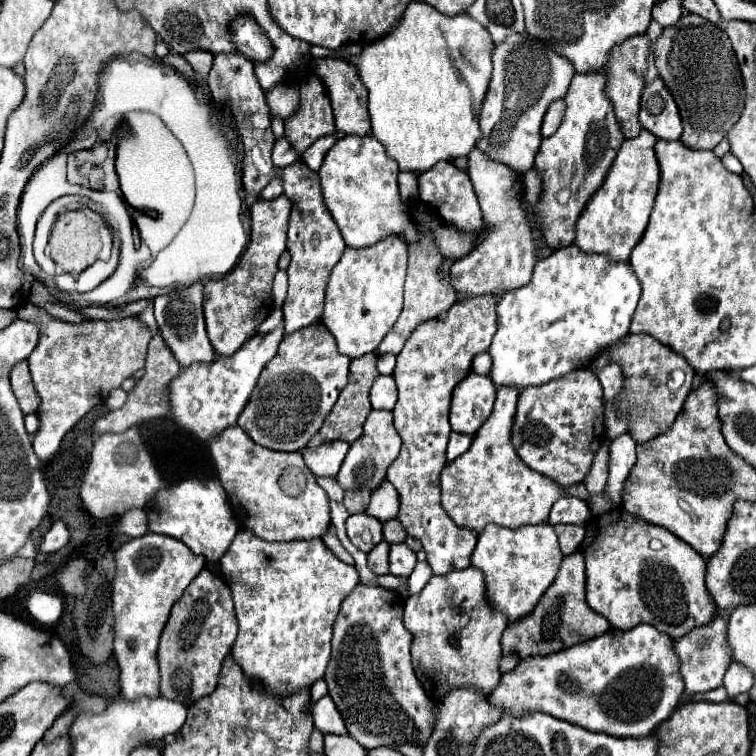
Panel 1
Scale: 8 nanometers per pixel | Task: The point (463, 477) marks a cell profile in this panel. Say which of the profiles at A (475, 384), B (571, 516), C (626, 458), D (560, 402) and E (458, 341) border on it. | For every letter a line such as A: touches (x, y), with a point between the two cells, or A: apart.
A: touches (489, 415)
B: touches (558, 498)
C: touches (610, 498)
D: touches (526, 463)
E: touches (446, 510)

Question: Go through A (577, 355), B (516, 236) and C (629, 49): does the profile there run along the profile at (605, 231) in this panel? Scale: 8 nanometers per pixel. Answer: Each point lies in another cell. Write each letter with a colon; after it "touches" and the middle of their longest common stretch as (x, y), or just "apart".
A: touches (599, 253)
B: apart
C: touches (636, 136)

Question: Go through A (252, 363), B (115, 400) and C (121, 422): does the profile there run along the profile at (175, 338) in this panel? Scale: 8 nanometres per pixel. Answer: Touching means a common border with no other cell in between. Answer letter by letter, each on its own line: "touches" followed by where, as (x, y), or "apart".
A: touches (201, 362)
B: apart
C: touches (170, 350)

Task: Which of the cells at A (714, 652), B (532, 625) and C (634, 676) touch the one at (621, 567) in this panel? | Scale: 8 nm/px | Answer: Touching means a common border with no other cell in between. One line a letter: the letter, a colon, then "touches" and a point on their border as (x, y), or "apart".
A: touches (696, 627)
B: touches (585, 591)
C: touches (645, 623)

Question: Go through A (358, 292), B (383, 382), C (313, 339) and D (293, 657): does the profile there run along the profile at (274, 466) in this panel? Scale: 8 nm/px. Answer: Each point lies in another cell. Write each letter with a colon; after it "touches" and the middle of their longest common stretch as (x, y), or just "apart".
A: apart
B: apart
C: touches (263, 445)
D: touches (277, 541)

